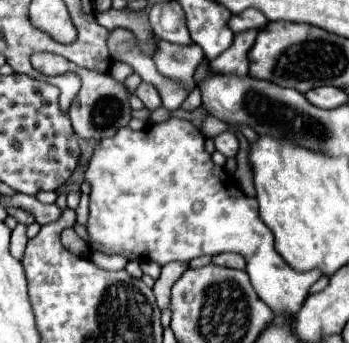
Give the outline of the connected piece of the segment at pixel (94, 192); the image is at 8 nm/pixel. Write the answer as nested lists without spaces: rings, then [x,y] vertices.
[[[171,118],[161,124],[151,124],[139,132],[129,126],[119,128],[115,136],[97,142],[93,156],[89,158],[85,182],[91,186],[87,232],[93,242],[93,250],[147,258],[163,266],[173,260],[189,262],[197,256],[221,252],[241,252],[247,260],[247,246],[255,244],[255,250],[247,260],[247,274],[257,296],[273,310],[275,316],[297,314],[309,294],[309,288],[321,278],[321,272],[295,272],[285,264],[273,246],[273,232],[259,218],[257,200],[245,196],[235,180],[221,166],[213,164],[211,154],[205,150],[205,138],[189,120]]]

